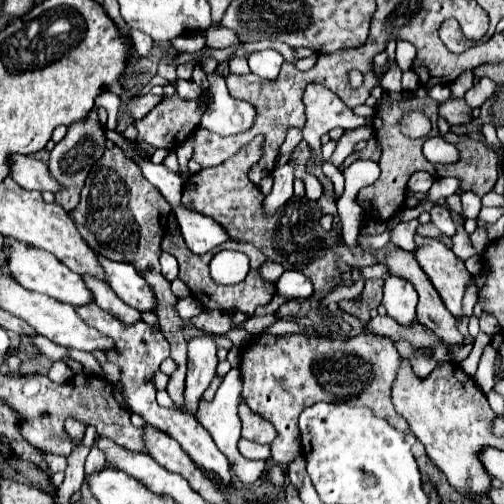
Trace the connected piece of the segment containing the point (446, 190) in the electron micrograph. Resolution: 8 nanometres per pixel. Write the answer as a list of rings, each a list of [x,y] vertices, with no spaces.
[[[456,178],[436,180],[428,192],[428,201],[435,202],[440,200],[440,198],[452,196],[456,190],[458,190],[458,180],[456,180]]]

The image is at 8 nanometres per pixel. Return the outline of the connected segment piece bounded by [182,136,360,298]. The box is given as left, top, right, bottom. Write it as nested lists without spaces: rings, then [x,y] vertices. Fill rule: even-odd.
[[[256,136],[250,144],[242,146],[234,156],[224,160],[218,166],[202,168],[198,174],[192,174],[188,182],[184,184],[182,192],[182,204],[190,210],[202,212],[206,216],[212,216],[218,224],[222,224],[230,236],[238,242],[250,242],[258,246],[270,260],[282,262],[286,270],[294,268],[300,272],[306,272],[314,284],[314,298],[324,298],[332,292],[336,284],[342,284],[342,276],[336,270],[336,260],[346,260],[350,266],[358,266],[358,258],[344,246],[344,242],[336,242],[336,230],[324,232],[318,220],[322,218],[316,202],[312,200],[298,200],[292,198],[290,204],[284,204],[274,212],[274,216],[266,216],[262,210],[264,194],[256,184],[250,182],[248,172],[250,168],[262,158],[262,144],[264,136]],[[302,224],[312,224],[312,244],[306,248],[300,244],[302,240]]]

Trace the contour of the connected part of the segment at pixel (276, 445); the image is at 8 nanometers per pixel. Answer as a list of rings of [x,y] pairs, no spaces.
[[[262,334],[256,336],[250,346],[246,346],[242,354],[240,372],[244,372],[244,390],[242,398],[250,406],[252,412],[260,414],[262,418],[270,420],[278,432],[274,442],[270,444],[270,456],[278,464],[290,464],[292,460],[302,454],[300,429],[298,419],[302,408],[308,408],[314,402],[334,402],[334,404],[354,404],[354,406],[368,406],[374,410],[374,414],[388,420],[396,430],[408,432],[408,422],[398,416],[392,404],[392,384],[396,380],[396,372],[400,368],[400,356],[394,348],[394,340],[378,336],[378,334],[360,334],[348,340],[342,338],[308,338],[304,334],[286,334],[286,336],[270,336]]]

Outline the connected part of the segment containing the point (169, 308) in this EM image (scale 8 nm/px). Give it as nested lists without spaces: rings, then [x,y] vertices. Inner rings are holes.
[[[118,146],[112,150],[106,150],[102,160],[90,170],[90,176],[86,178],[86,184],[82,188],[82,200],[80,204],[70,212],[80,236],[86,240],[86,244],[98,252],[100,256],[114,260],[114,262],[128,262],[136,268],[136,272],[150,282],[158,296],[158,318],[162,326],[162,334],[170,342],[172,360],[178,364],[178,368],[172,372],[170,382],[166,386],[166,392],[170,398],[182,406],[184,404],[184,378],[186,378],[186,346],[190,338],[200,336],[200,330],[190,322],[178,316],[176,302],[178,298],[170,290],[170,282],[160,274],[160,242],[168,228],[168,216],[172,208],[164,200],[164,196],[158,192],[156,186],[152,186],[140,172],[138,164],[122,154]]]

